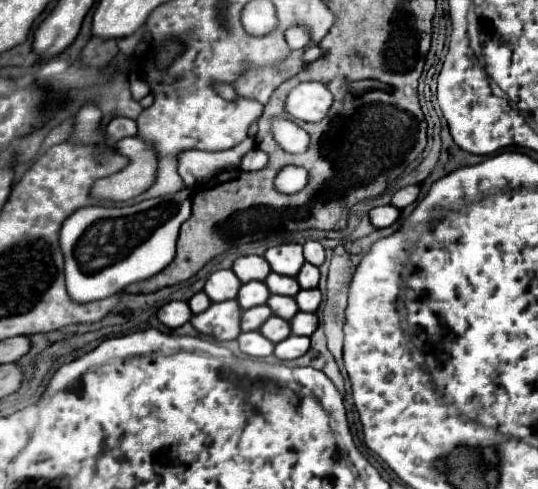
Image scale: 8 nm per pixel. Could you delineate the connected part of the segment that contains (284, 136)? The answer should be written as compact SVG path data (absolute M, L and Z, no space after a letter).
M274 118L272 133L275 141L289 153L303 153L309 147L309 135L290 120Z

